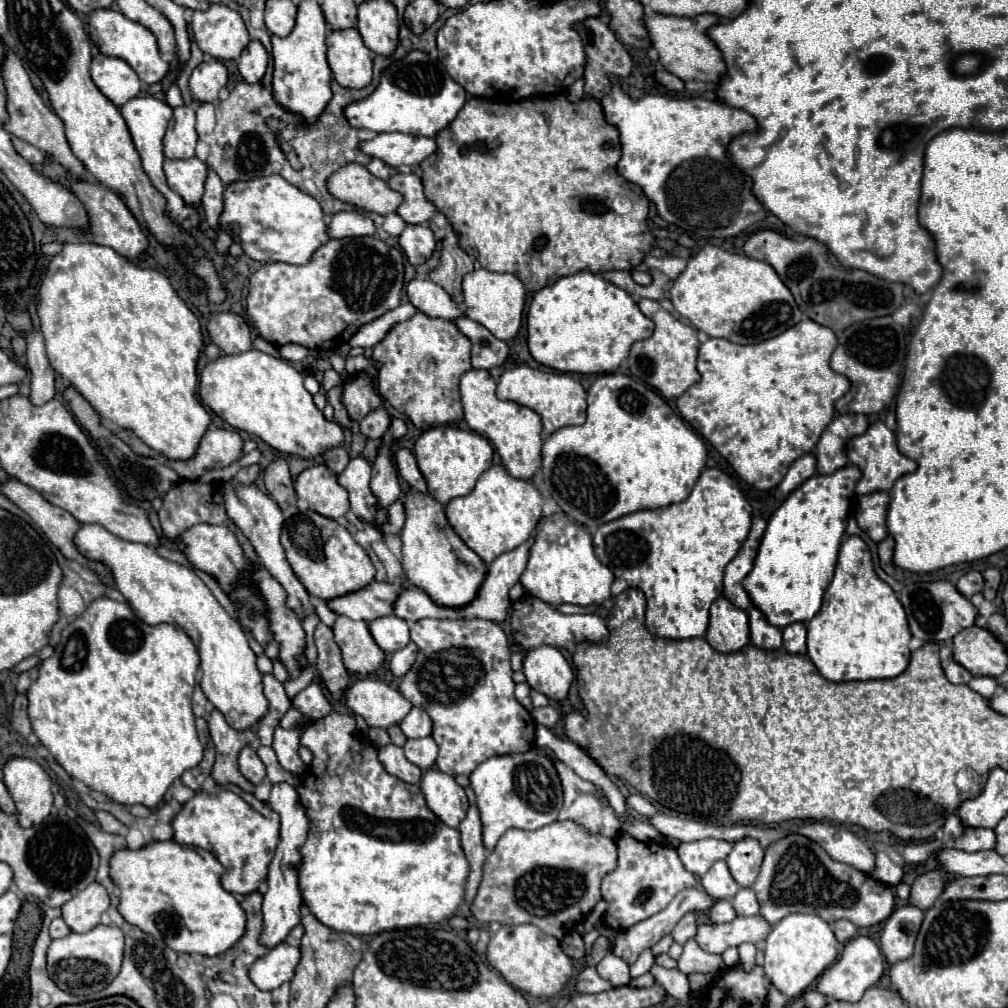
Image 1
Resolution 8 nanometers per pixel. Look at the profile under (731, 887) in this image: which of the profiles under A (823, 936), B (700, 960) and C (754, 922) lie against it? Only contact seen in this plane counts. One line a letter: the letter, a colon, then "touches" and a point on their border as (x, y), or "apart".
A: apart
B: apart
C: apart

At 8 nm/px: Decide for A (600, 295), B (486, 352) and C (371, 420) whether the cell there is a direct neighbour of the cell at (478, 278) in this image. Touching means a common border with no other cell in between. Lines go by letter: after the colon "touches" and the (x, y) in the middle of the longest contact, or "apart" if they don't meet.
A: touches (525, 312)
B: touches (487, 329)
C: apart

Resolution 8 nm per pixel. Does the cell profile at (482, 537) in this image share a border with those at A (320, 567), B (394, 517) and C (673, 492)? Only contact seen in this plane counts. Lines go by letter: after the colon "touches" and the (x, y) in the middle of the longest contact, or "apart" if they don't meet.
A: apart
B: apart
C: touches (543, 492)

